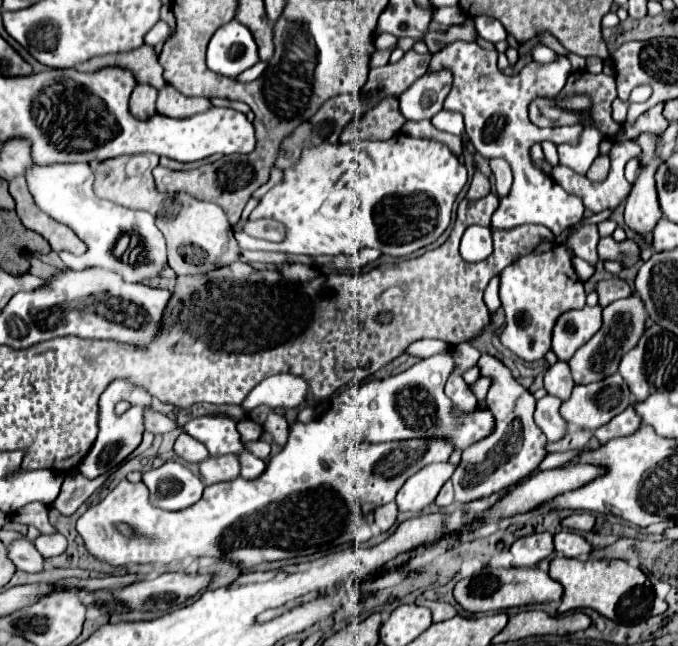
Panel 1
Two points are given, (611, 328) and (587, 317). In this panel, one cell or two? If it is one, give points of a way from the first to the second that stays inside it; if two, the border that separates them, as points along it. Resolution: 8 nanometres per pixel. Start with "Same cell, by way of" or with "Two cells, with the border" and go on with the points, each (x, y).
Two cells, with the border (568, 361), (600, 330), (602, 327), (603, 309)

